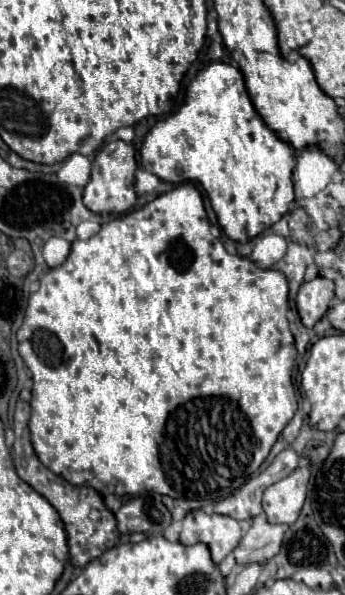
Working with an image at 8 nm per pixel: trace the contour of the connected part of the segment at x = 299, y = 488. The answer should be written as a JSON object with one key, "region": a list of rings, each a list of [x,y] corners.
{"region":[[[297,467],[285,479],[269,485],[263,493],[263,511],[271,523],[291,525],[303,507],[309,483],[309,467]]]}

